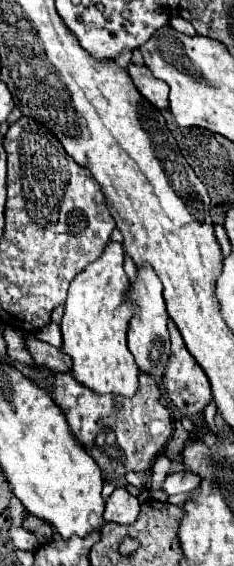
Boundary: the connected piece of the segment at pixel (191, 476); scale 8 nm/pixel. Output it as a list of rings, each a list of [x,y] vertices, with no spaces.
[[[175,472],[175,474],[169,474],[165,484],[163,484],[163,490],[173,496],[173,494],[179,494],[179,492],[191,492],[199,486],[199,476],[195,472]]]

